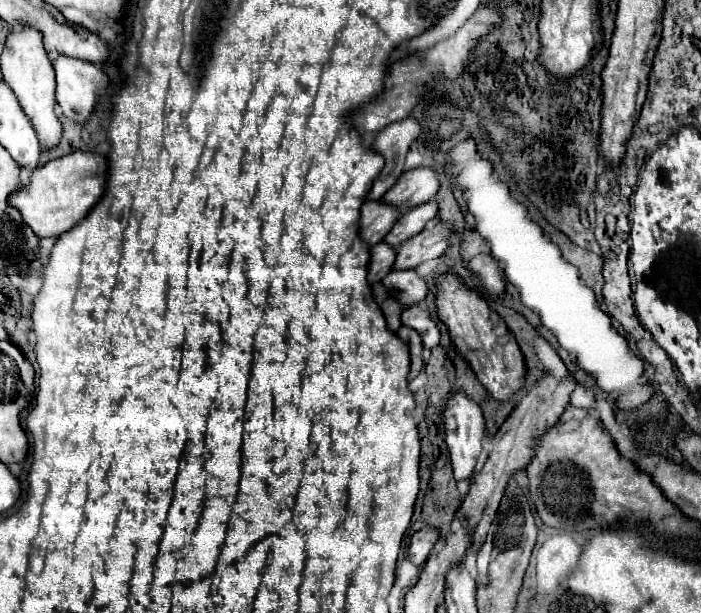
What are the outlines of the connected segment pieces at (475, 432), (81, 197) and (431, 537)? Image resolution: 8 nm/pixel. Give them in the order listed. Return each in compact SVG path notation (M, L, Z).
M461 393L451 397L445 409L445 429L455 479L469 481L475 471L477 457L483 451L485 439L485 421L481 409Z
M73 151L37 167L31 173L29 185L21 185L9 195L9 205L21 213L23 223L29 225L37 237L57 237L61 231L69 231L79 219L83 219L89 207L101 199L105 173L107 163L103 155Z
M423 527L421 531L417 531L413 537L411 537L411 545L409 545L409 551L407 551L407 557L411 563L415 563L417 567L423 565L431 553L431 549L435 547L435 543L439 541L441 533L439 529L435 527Z

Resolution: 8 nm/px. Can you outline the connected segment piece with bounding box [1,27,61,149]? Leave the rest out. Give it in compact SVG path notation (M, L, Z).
M11 27L7 35L7 43L1 55L1 71L5 83L13 89L17 95L21 107L29 115L35 133L39 137L39 143L47 149L57 147L61 139L61 123L55 115L55 73L49 61L49 55L43 47L41 31L33 31L33 27Z

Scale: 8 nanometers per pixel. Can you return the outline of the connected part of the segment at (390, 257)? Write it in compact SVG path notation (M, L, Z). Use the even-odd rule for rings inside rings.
M379 243L371 251L371 263L369 263L369 283L381 281L387 273L393 271L395 263L395 249L387 243Z

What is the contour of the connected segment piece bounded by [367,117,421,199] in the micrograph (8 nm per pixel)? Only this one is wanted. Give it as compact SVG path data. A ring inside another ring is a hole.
M407 117L403 121L397 121L393 125L385 127L377 135L373 149L385 157L385 169L373 181L373 187L367 195L367 199L381 199L385 195L385 191L389 191L389 187L393 187L393 183L397 183L397 179L403 175L405 157L411 149L411 143L417 139L419 133L421 133L421 125L417 123L417 119Z

